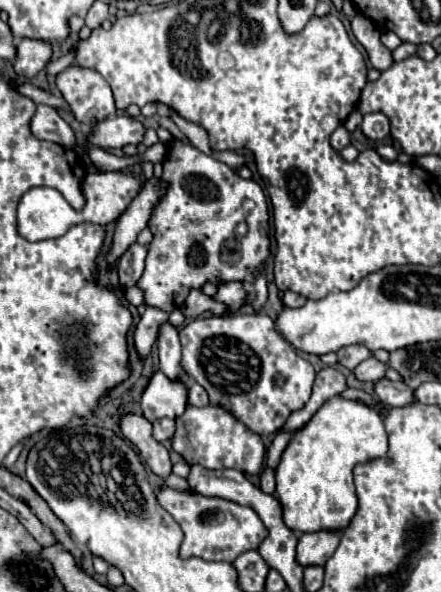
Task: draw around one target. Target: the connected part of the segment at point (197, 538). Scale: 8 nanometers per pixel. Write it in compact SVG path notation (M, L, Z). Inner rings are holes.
M169 487L157 493L157 499L165 511L181 525L185 539L181 545L181 557L201 557L205 561L227 561L233 563L241 553L257 549L267 537L267 527L251 507L231 503L221 497L205 497L199 493L177 493Z

